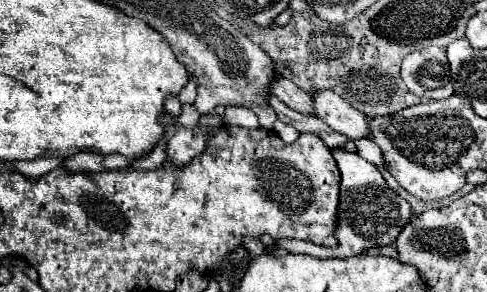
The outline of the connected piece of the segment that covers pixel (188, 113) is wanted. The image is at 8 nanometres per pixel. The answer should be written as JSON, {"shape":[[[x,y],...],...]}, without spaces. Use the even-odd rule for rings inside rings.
{"shape":[[[185,104],[185,106],[183,106],[183,112],[181,112],[181,116],[179,116],[179,124],[181,124],[183,128],[195,128],[199,118],[201,118],[201,114],[199,114],[191,104]]]}

